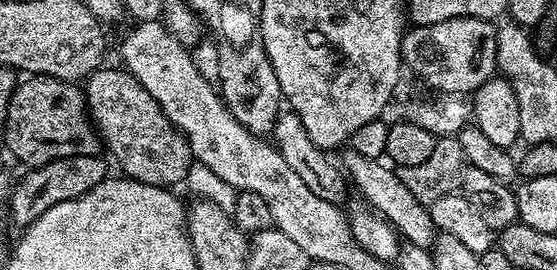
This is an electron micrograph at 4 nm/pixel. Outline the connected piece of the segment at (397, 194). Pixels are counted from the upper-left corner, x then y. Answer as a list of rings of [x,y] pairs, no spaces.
[[[351,149],[346,150],[343,171],[350,182],[365,197],[366,203],[376,214],[389,221],[397,233],[410,245],[430,248],[436,239],[437,230],[431,221],[428,206],[412,196],[396,170],[382,160],[365,157]]]

